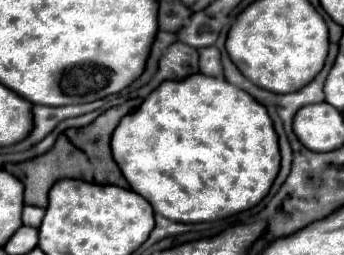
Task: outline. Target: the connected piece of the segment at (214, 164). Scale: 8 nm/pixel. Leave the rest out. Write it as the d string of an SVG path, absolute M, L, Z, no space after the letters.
M200 72L192 74L184 80L162 82L154 92L148 94L148 98L140 104L140 108L136 112L126 114L120 120L114 134L112 134L112 156L114 156L116 164L120 166L122 174L126 176L126 180L130 182L132 190L142 194L158 214L162 214L170 220L176 220L176 222L210 222L210 220L220 220L220 218L232 216L236 212L248 210L248 208L256 206L268 194L268 190L270 190L270 186L276 180L276 174L280 170L278 136L272 128L272 120L270 120L266 108L260 102L256 102L248 92L244 92L238 86L226 82L224 78L214 78L214 76L206 76L206 74L200 74Z

